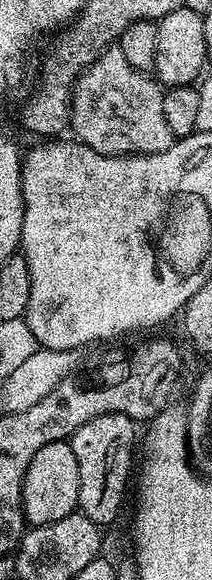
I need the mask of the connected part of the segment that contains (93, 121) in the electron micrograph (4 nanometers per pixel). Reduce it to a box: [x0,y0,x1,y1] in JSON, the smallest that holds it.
[70,47,177,157]

